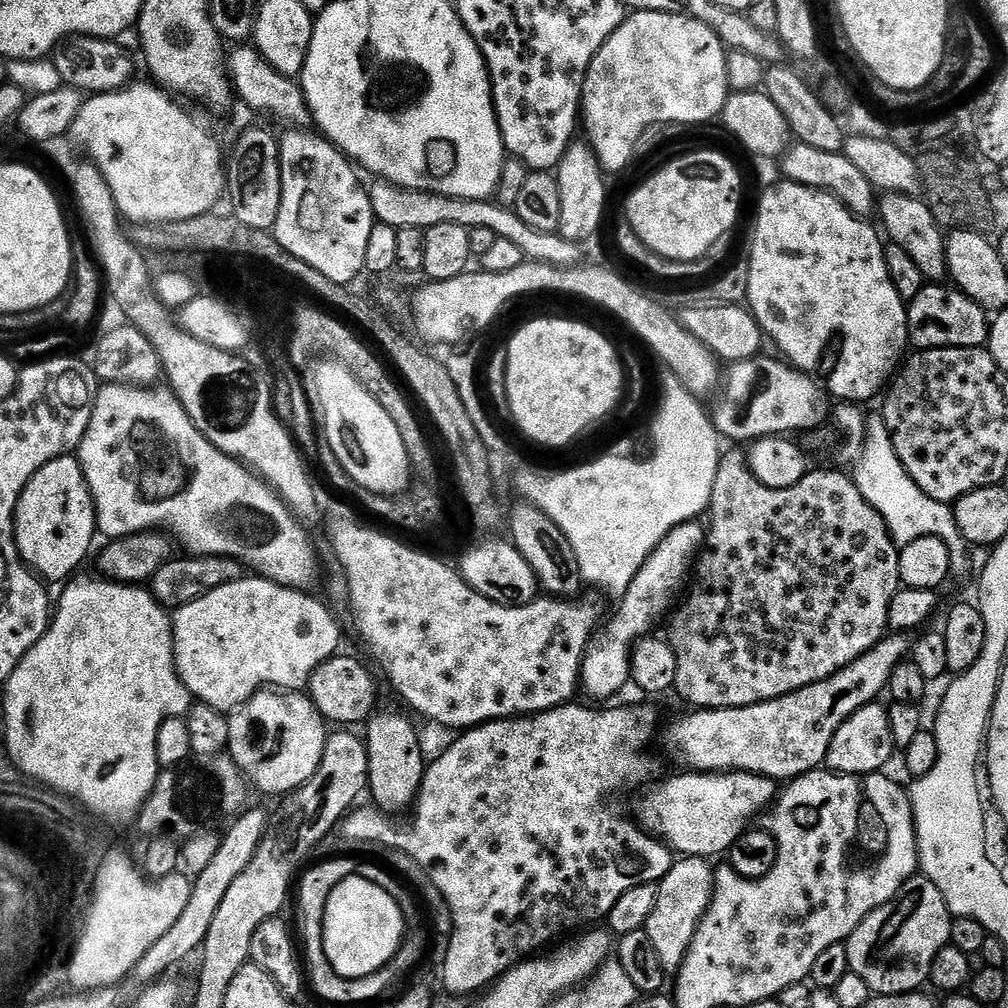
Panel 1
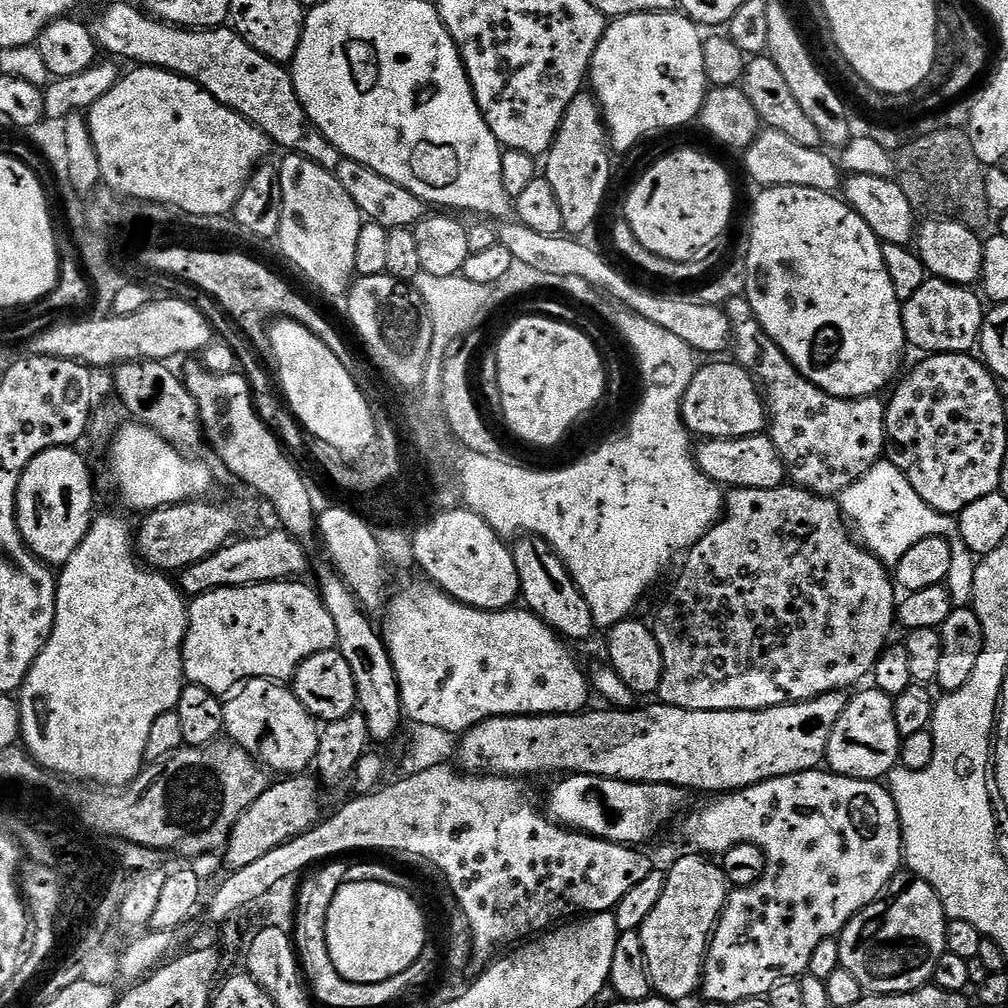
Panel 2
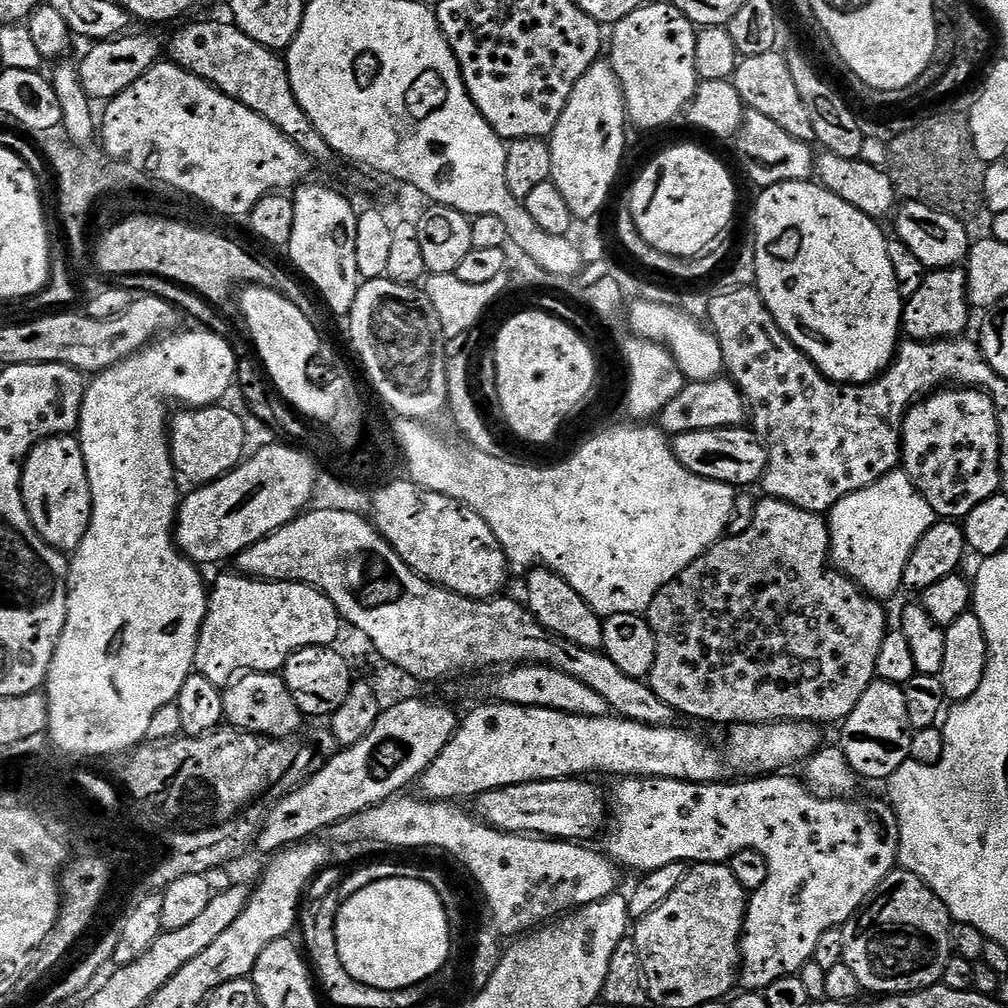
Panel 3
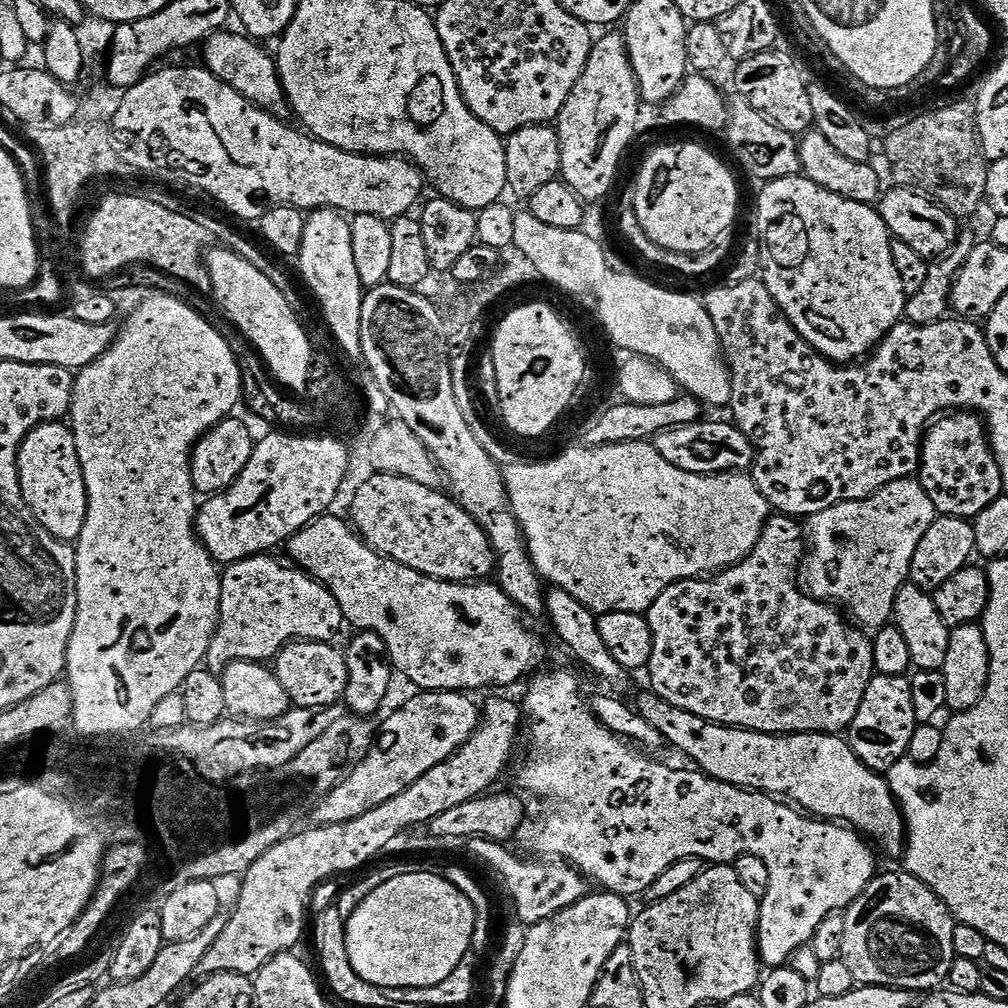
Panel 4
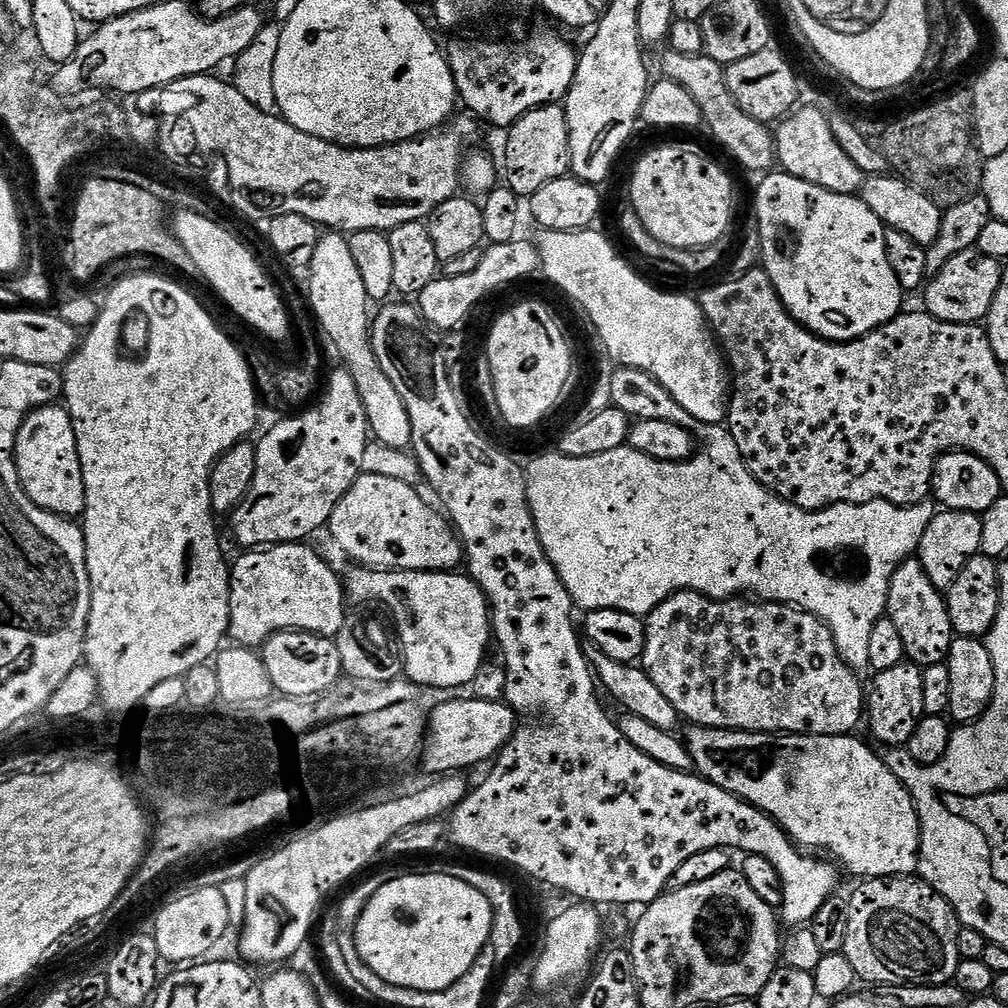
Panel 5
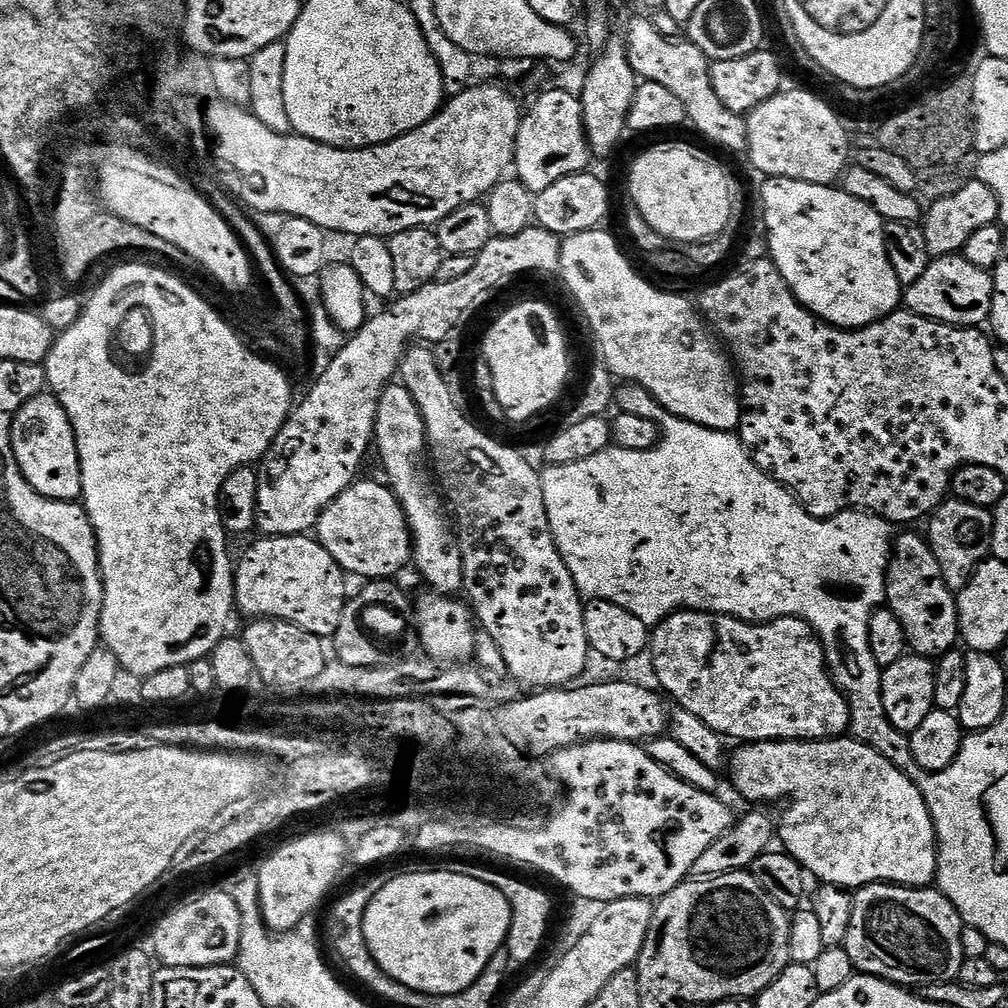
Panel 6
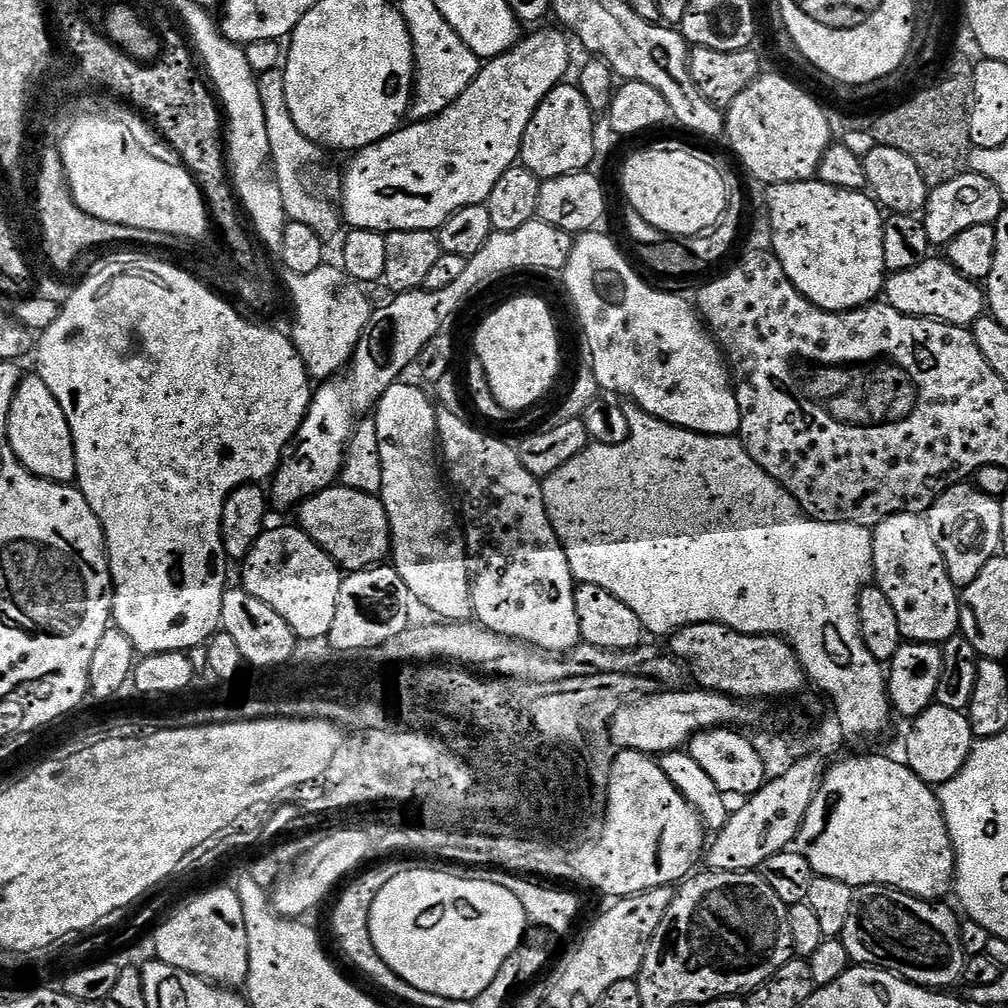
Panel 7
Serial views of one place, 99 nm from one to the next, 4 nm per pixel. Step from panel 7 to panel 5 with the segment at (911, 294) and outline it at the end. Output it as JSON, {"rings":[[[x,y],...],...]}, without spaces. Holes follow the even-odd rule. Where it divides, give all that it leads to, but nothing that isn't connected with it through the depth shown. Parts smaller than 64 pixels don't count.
{"rings":[[[975,248],[954,254],[954,258],[950,258],[950,262],[946,262],[946,266],[942,266],[942,270],[927,281],[922,292],[923,307],[931,316],[947,324],[980,324],[987,317],[994,302],[994,294],[998,294],[1004,271],[1001,261]]]}

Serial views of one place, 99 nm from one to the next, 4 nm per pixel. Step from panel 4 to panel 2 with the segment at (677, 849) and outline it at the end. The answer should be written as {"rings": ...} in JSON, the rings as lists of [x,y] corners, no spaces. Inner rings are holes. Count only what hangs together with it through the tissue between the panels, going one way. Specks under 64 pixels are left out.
{"rings":[[[813,770],[811,772],[799,772],[782,778],[767,780],[761,784],[752,784],[748,788],[729,790],[717,795],[709,804],[701,808],[693,807],[683,817],[684,840],[693,844],[695,851],[700,854],[723,854],[739,844],[756,844],[768,855],[768,869],[758,883],[749,888],[735,889],[729,895],[728,905],[716,924],[716,930],[712,933],[712,943],[708,945],[708,958],[704,961],[704,978],[702,981],[702,996],[704,1000],[714,1002],[726,1002],[729,1006],[735,1006],[746,998],[755,996],[767,996],[783,980],[795,980],[803,977],[809,971],[812,959],[816,951],[827,942],[828,939],[839,937],[844,928],[866,906],[876,903],[881,896],[885,895],[886,889],[891,884],[896,873],[901,871],[904,864],[904,835],[900,829],[900,815],[896,809],[896,803],[891,792],[883,783],[875,780],[855,780],[849,776],[838,776],[831,770]]]}

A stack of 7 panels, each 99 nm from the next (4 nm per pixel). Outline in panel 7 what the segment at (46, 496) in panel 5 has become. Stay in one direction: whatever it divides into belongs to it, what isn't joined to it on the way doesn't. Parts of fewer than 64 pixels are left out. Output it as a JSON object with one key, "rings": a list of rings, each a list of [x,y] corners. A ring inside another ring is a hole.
{"rings":[[[39,374],[31,375],[25,375],[21,379],[20,386],[14,394],[14,402],[8,415],[8,441],[22,466],[26,466],[26,470],[34,473],[39,480],[49,480],[55,484],[72,484],[76,479],[76,451],[70,422],[66,422],[66,414],[62,406],[58,406],[58,398],[50,394],[50,386],[42,382]]]}

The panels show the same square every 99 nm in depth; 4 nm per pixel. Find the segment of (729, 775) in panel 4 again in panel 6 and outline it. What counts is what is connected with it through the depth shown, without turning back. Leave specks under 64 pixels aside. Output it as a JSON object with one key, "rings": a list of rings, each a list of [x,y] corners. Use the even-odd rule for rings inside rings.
{"rings":[[[837,738],[834,740],[761,740],[744,742],[739,745],[736,753],[731,753],[732,784],[736,792],[752,806],[768,806],[771,800],[788,800],[788,809],[784,817],[778,820],[778,840],[781,840],[783,851],[794,857],[801,864],[809,877],[817,876],[821,885],[834,884],[837,888],[855,890],[866,884],[903,884],[909,888],[923,888],[931,885],[936,879],[936,831],[930,818],[930,810],[926,806],[926,798],[922,798],[922,790],[912,781],[901,768],[894,766],[878,750],[866,746],[855,738]]]}

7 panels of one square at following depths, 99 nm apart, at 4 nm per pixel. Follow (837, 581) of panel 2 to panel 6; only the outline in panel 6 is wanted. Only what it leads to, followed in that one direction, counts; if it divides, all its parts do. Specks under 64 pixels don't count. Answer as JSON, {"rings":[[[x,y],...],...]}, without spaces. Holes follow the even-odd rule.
{"rings":[[[671,612],[665,620],[655,625],[650,632],[650,657],[652,656],[652,672],[656,675],[659,691],[675,707],[690,710],[690,714],[702,718],[710,730],[714,730],[729,741],[759,742],[761,740],[834,740],[843,737],[850,728],[850,706],[840,687],[832,680],[828,663],[824,660],[824,647],[820,644],[816,632],[805,620],[798,616],[783,616],[765,624],[751,624],[733,616],[720,616],[717,612]]]}

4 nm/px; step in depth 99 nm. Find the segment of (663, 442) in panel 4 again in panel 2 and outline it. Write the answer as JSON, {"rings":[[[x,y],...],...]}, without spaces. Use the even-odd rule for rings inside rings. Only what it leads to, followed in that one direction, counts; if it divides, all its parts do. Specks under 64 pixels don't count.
{"rings":[[[771,435],[743,436],[725,440],[701,439],[695,445],[696,465],[718,486],[734,488],[779,488],[786,480],[783,457],[774,446]]]}

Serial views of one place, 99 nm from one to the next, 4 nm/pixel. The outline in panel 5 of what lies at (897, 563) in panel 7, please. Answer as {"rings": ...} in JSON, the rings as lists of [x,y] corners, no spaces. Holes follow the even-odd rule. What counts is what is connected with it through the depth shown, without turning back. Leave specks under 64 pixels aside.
{"rings":[[[920,559],[903,560],[898,570],[894,570],[894,578],[888,591],[886,618],[894,622],[899,631],[905,657],[911,663],[923,670],[947,661],[954,639],[948,602],[945,593],[936,588],[934,582],[930,582],[930,578],[926,578],[926,570],[922,570]]]}

